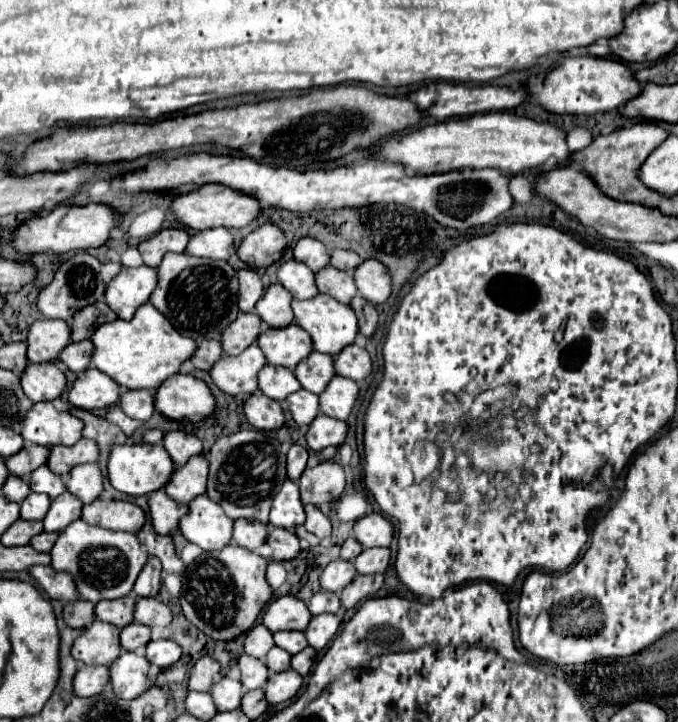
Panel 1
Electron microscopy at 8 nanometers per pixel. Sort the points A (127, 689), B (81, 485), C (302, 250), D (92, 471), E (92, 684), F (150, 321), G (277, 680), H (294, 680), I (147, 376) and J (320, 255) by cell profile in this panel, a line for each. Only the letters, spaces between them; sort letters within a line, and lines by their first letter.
A
B D
C J
E
F I
G H

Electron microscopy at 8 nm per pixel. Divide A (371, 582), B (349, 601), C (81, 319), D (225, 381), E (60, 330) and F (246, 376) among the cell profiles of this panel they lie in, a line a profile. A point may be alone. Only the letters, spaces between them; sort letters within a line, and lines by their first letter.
A B
C
D F
E

